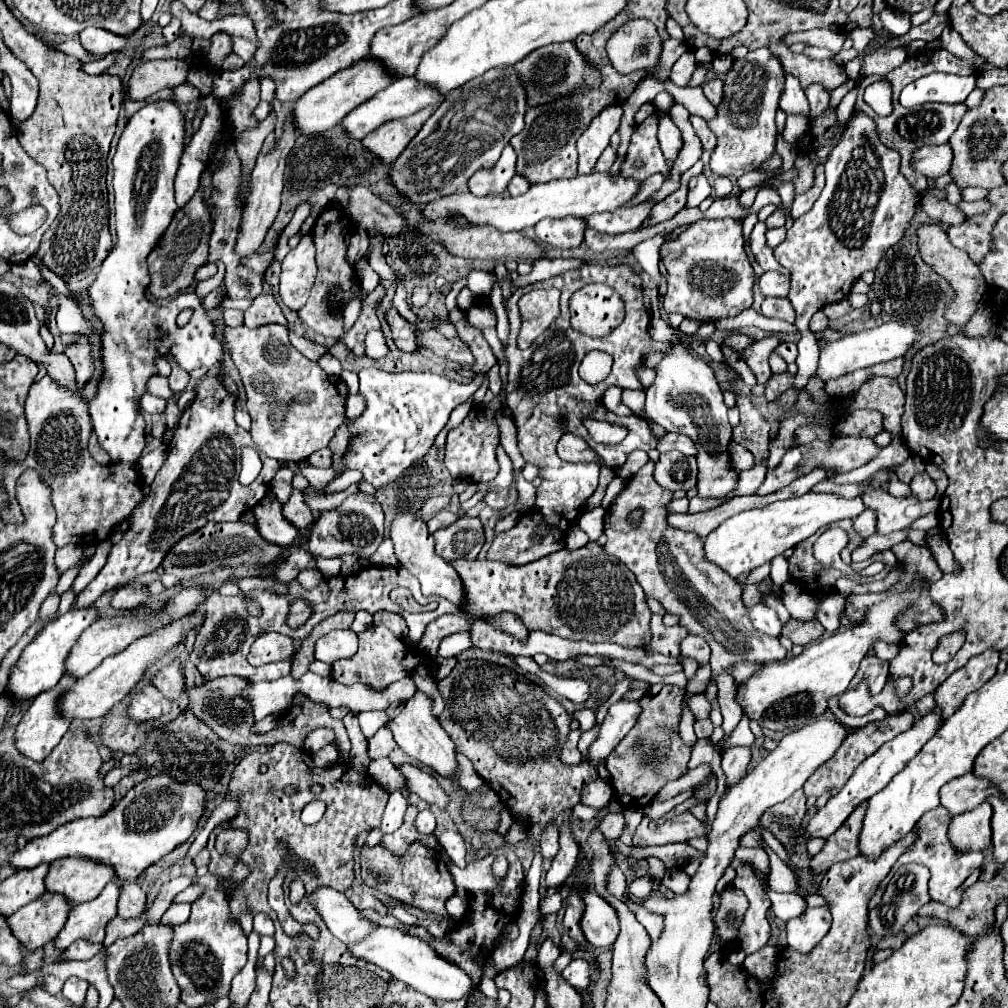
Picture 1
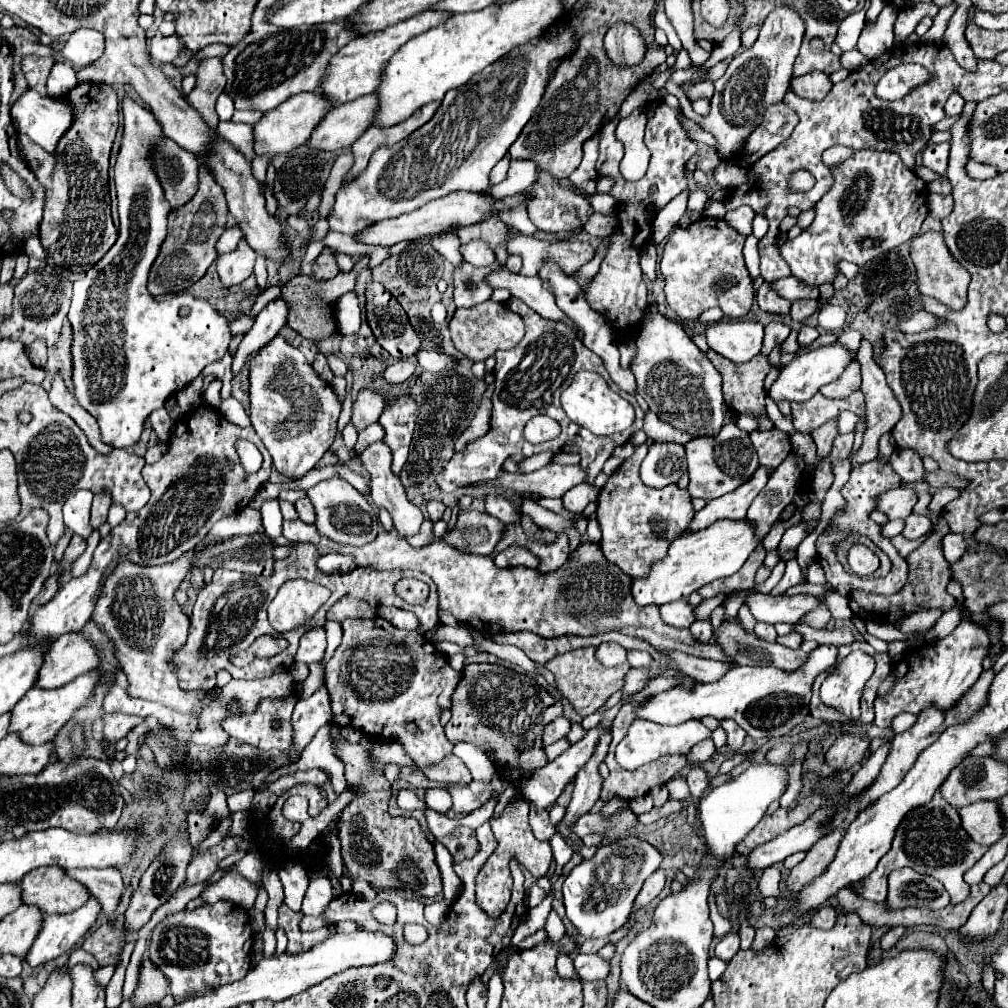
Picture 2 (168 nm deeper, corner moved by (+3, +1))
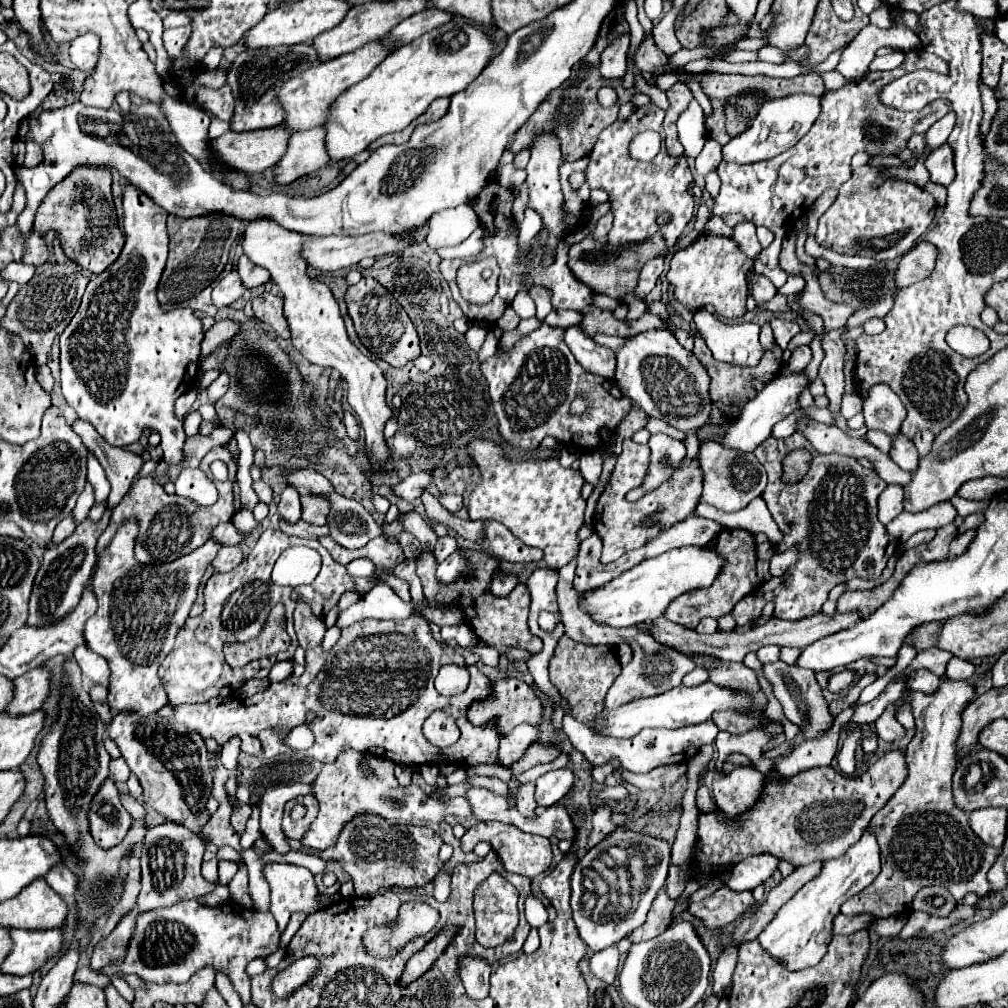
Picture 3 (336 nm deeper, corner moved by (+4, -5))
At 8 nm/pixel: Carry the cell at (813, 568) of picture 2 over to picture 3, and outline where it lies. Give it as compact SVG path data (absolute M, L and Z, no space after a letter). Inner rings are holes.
M758 497L752 501L752 505L748 505L746 509L742 511L734 511L734 513L726 513L726 511L720 511L716 507L710 507L706 503L698 503L696 515L700 517L706 517L706 519L712 519L716 523L720 523L722 527L726 529L732 529L732 527L738 527L738 529L746 529L750 533L766 533L768 535L768 541L772 541L774 545L778 545L782 541L782 533L778 529L778 525L774 523L766 503Z

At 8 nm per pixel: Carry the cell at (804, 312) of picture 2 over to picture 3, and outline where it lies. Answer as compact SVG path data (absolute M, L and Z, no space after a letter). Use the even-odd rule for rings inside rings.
M776 293L770 301L762 303L760 307L762 307L762 309L766 309L766 311L772 311L772 313L786 313L786 311L788 311L786 297L784 297L784 295L780 295L780 293Z

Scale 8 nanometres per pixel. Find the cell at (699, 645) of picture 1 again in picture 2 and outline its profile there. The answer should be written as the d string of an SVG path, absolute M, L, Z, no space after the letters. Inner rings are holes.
M695 621L689 625L689 631L693 633L693 637L697 637L697 641L709 641L713 637L709 621Z

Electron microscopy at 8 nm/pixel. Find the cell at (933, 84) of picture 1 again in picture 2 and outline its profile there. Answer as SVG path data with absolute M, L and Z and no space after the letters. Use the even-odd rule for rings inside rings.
M951 93L949 99L947 99L947 103L945 103L945 113L947 113L949 117L959 115L961 109L963 109L963 105L965 105L965 99L963 99L959 93Z

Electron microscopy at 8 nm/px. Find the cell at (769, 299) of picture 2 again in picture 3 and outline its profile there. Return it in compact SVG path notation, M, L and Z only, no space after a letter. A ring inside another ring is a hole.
M752 273L750 293L752 293L752 297L754 297L758 303L764 303L764 301L770 301L770 299L776 295L776 287L772 285L772 281L770 281L768 277L758 275L758 273Z

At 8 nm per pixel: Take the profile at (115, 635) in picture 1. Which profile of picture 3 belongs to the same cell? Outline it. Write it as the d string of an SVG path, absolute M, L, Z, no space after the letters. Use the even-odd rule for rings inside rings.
M42 667L24 673L20 679L14 679L14 697L4 713L28 715L32 711L38 711L48 697L48 679L50 675Z

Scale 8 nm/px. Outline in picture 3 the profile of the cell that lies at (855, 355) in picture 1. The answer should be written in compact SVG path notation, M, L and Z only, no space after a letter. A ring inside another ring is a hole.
M796 373L796 375L778 375L774 377L770 383L764 385L762 391L756 393L754 399L750 399L740 417L736 421L730 423L730 427L726 429L724 437L720 443L724 443L724 447L740 451L740 453L752 453L764 439L768 439L772 435L772 427L786 419L790 413L794 413L798 409L798 395L804 387L808 387L808 379L804 373Z

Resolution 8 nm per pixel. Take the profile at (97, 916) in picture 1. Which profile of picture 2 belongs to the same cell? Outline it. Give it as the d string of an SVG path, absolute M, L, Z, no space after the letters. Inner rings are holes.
M89 899L83 907L71 913L45 915L43 927L33 943L33 949L27 953L25 961L31 967L37 967L45 961L51 961L67 953L75 943L85 939L87 931L95 925L99 913L101 913L101 903Z

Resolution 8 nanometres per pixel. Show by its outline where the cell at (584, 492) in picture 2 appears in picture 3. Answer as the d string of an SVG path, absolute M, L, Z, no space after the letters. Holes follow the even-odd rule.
M472 439L468 443L468 453L480 467L480 477L482 477L480 483L472 489L472 495L466 505L470 519L484 519L484 521L494 519L504 523L522 543L542 549L544 561L548 563L550 569L560 569L568 565L578 555L578 545L580 545L578 529L584 523L584 509L586 509L586 501L580 495L584 487L584 477L581 472L572 467L562 467L554 457L540 459L538 455L530 455L526 459L512 459L506 455L500 443L488 439Z

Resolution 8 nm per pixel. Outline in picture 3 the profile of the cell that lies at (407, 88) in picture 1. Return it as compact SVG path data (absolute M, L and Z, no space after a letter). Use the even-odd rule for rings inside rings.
M314 127L292 135L288 139L288 149L284 157L272 167L274 181L278 185L290 185L292 181L324 167L328 163L324 135L326 135L324 127Z

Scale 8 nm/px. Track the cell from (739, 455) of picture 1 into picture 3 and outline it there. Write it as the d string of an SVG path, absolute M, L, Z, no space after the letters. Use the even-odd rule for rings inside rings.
M708 441L700 447L700 465L704 471L702 499L718 509L744 509L752 499L762 497L766 487L766 471L754 453L740 453L724 449L720 443Z

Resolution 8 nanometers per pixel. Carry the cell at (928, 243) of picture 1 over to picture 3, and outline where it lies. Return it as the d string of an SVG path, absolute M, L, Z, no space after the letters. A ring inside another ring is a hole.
M924 241L918 243L914 247L914 251L906 253L900 259L898 269L894 273L896 287L902 289L902 287L908 287L916 281L926 279L934 269L934 261L936 261L936 247L932 243L924 243Z

